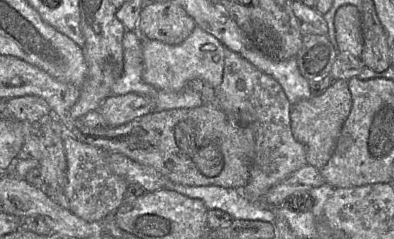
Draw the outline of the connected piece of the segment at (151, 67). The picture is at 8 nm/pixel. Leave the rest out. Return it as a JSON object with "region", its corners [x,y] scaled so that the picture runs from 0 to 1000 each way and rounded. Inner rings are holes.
{"region":[[[495,109],[487,138],[457,184],[426,188],[358,146],[363,213],[360,331],[393,368],[426,385],[454,385],[480,339],[505,326],[551,368],[566,318],[571,192],[541,146]]]}

